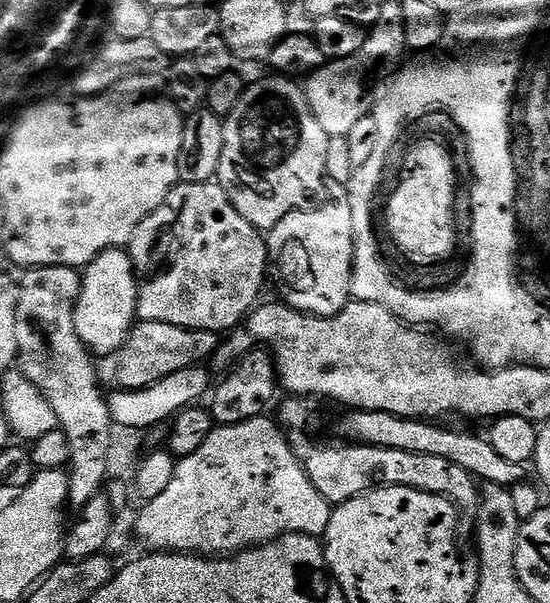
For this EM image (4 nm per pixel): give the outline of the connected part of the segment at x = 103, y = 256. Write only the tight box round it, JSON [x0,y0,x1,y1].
[75,248,139,356]

